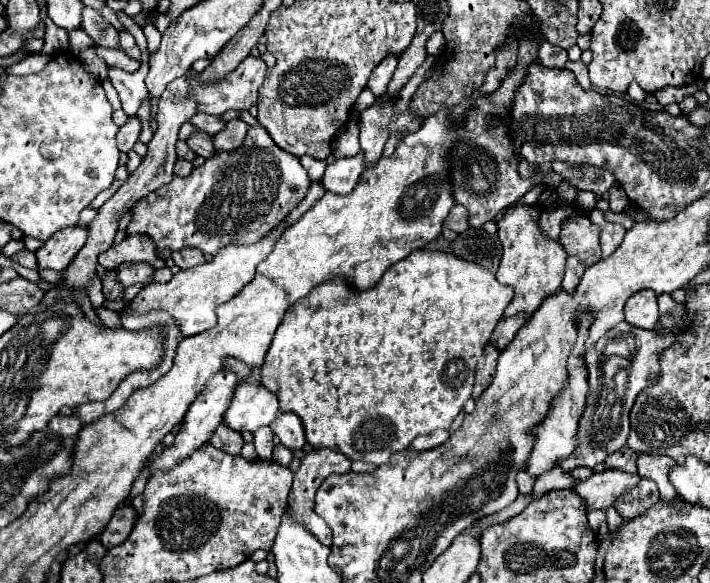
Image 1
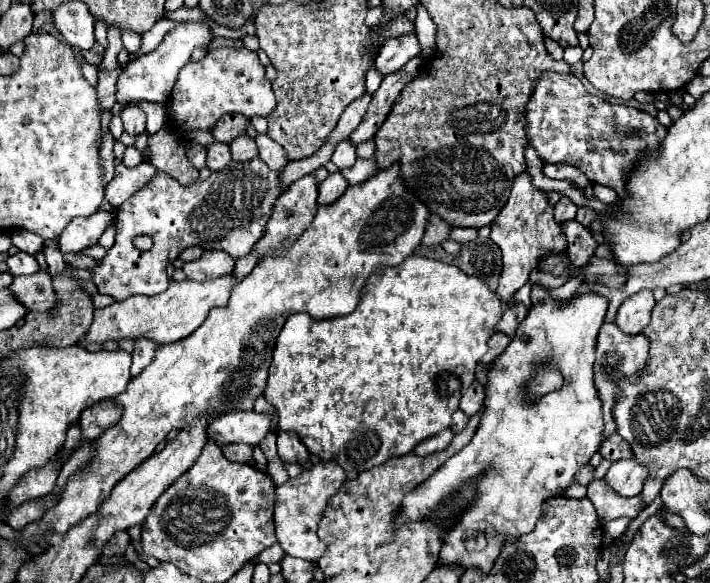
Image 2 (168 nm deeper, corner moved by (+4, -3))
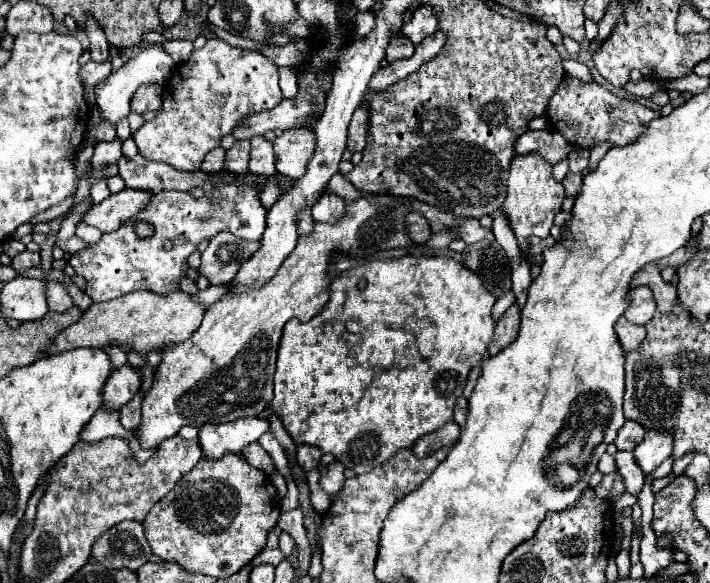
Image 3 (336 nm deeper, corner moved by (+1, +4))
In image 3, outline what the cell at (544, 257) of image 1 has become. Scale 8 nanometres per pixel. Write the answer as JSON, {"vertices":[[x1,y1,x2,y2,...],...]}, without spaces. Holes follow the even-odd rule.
{"vertices":[[526,154,526,156,514,156,514,164,510,164,510,178,508,178,508,196,502,206,508,224,518,240,520,252,526,256,528,250,528,238,532,234,546,238,550,234,550,228,554,224,554,216,562,210,566,194,564,188,554,182,552,178,552,166,542,160,538,154]]}

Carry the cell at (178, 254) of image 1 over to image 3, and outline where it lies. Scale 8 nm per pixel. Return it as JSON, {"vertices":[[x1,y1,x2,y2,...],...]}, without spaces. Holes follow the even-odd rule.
{"vertices":[[230,232,216,234,208,248,202,252,202,264,198,272,210,280,210,284,230,282,242,260,258,250,258,242,246,242,242,238,230,236]]}

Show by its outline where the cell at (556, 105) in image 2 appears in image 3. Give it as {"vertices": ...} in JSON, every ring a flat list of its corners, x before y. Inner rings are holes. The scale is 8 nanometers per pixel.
{"vertices":[[566,74,558,92,548,102,546,116,550,128,562,134,570,144,596,146,598,142,608,142,610,146,626,146,644,134,650,120,658,118,658,112,642,106,640,102,620,98,596,82,584,82]]}

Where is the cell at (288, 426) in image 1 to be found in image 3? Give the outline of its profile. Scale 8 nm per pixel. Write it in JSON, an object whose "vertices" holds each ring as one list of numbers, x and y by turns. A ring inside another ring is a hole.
{"vertices":[[300,444,298,446,298,464,304,468,304,470,310,470,310,468,316,468,320,464,320,456,322,452,310,444]]}

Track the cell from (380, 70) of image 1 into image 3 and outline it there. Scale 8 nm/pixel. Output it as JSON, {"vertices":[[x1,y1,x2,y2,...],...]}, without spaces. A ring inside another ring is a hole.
{"vertices":[[420,6,412,20,402,26,402,38,410,40,412,44,420,44,426,36,432,36,438,30,438,18,434,16,430,6]]}

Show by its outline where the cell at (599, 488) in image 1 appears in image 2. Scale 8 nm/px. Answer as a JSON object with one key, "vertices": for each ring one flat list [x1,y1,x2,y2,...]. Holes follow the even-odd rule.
{"vertices":[[631,457,627,461,613,463,605,479,619,495,635,497,641,493,647,475,649,475,647,467,643,467,641,463,635,463,635,457]]}

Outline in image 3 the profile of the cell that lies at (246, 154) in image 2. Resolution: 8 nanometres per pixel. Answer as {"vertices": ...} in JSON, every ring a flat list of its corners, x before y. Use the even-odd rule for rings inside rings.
{"vertices":[[264,136,250,138,252,150,250,150,250,172,260,176,272,176,276,172,274,168,274,152,272,144]]}

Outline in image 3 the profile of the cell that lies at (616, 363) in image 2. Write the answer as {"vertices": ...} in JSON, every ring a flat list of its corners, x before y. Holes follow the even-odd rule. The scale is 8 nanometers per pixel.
{"vertices":[[624,316,616,322,616,336,618,336,618,340,620,340,620,344,622,344,622,350,624,352,632,352,632,350,636,350,640,344,642,344,642,340,646,338,646,330,644,330,644,326,634,326,634,324,630,324]]}

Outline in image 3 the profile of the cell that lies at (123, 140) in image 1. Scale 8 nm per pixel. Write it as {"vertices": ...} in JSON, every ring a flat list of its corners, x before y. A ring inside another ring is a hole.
{"vertices":[[142,86,138,88,138,92,132,98,130,104,130,112,136,114,146,114,150,110,158,110,162,106,162,88,158,86]]}

